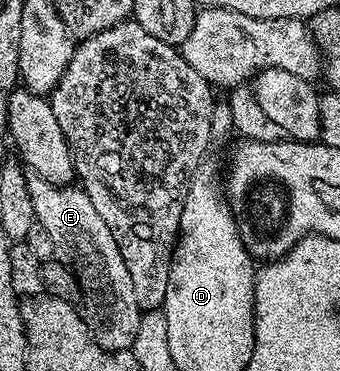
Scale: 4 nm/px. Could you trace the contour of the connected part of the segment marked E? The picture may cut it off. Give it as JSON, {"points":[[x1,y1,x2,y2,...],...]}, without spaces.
{"points":[[33,176,29,178,29,191,35,204,36,225,47,228,51,235,53,257,67,264,79,280,79,306,89,334,104,350,130,349,139,332,143,311,135,300,131,272,127,272,127,264,123,264,123,256,119,252,119,244,115,244,115,236,111,236,111,228,107,228,103,216,95,212,95,204,91,204,80,188,52,186,50,182]]}

